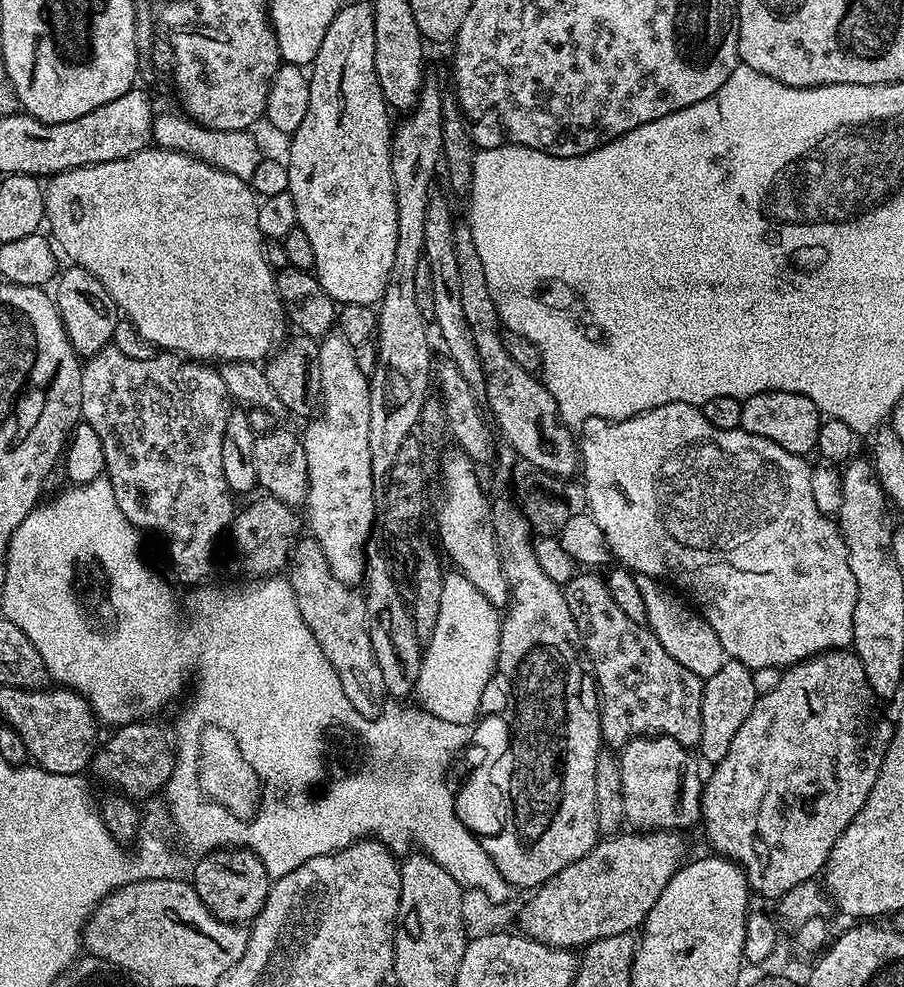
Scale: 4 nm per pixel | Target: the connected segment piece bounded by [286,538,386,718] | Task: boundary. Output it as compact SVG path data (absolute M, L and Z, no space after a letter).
M311 538L297 540L292 548L286 565L286 579L306 626L310 626L310 634L318 638L322 654L330 658L330 666L334 666L338 682L342 682L342 690L346 690L346 698L350 698L350 706L354 706L362 717L377 717L383 710L386 693L383 670L370 640L364 596L359 591L356 593L353 585L334 578L326 554L322 554L322 546Z

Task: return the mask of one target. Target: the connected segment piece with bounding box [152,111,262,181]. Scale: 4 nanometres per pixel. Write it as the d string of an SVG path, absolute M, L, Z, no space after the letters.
M157 111L153 115L152 138L155 147L168 148L171 152L181 152L187 156L193 156L216 168L226 170L238 178L251 181L254 166L258 166L258 162L262 159L262 151L260 152L255 138L251 136L253 134L251 131L216 132L212 128L203 128L201 124L196 123L187 115L176 112Z

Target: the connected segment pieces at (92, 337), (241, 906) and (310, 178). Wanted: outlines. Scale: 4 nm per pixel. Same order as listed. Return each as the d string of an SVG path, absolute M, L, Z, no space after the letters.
M68 266L63 272L64 269L55 281L54 299L66 334L70 338L70 346L81 358L97 356L103 348L112 344L114 326L121 320L122 313L116 307L114 298L110 298L110 294L102 286L102 282L94 278L94 274L90 274L85 268L75 266Z
M216 849L198 859L190 883L210 912L228 924L255 920L265 905L272 881L261 860L248 849Z
M345 3L337 12L334 22L330 22L322 38L322 46L311 65L308 85L310 86L310 110L306 110L306 118L302 118L302 126L298 126L298 130L291 133L292 145L288 148L288 156L286 155L290 174L290 186L287 192L294 198L294 210L298 210L298 227L306 234L306 238L310 238L310 246L314 246L314 262L316 263L314 275L325 294L337 305L362 302L376 306L383 298L387 279L390 278L391 266L394 263L395 242L398 238L398 214L395 212L394 180L391 178L394 124L388 121L390 109L388 103L384 101L382 86L374 70L374 14L371 3Z

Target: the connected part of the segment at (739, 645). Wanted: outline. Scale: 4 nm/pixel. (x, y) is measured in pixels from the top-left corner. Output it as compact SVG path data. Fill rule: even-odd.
M682 402L658 406L625 420L586 418L578 428L578 451L582 461L582 483L588 499L587 513L598 522L611 555L635 573L655 577L679 589L714 628L727 659L742 662L751 669L776 667L783 670L802 663L809 656L844 650L851 645L858 586L854 582L854 570L850 570L848 551L837 521L823 516L814 502L814 494L810 491L812 468L805 457L790 454L790 450L782 450L778 442L758 438L758 434L750 434L741 427L722 430L710 426L697 405Z

